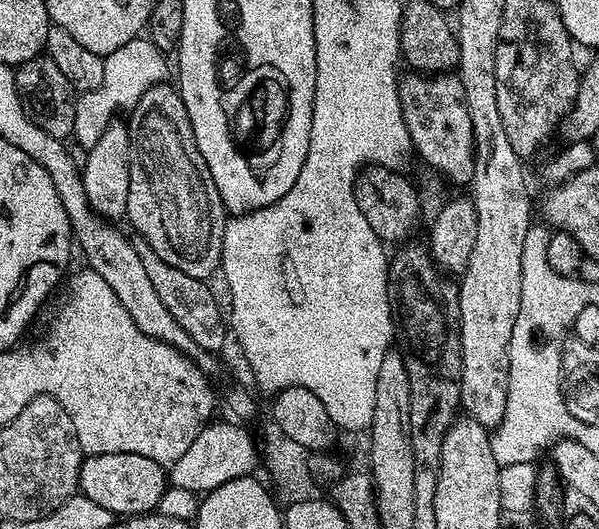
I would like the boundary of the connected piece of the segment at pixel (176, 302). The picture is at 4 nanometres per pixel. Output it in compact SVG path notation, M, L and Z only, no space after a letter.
M143 238L134 239L133 245L139 254L139 262L143 262L143 267L147 270L151 287L154 288L155 294L159 294L159 302L163 302L163 306L171 310L171 318L175 318L175 322L179 322L179 326L183 326L183 330L187 330L187 334L195 338L200 348L214 354L220 353L220 348L225 344L227 328L226 325L225 328L221 325L221 308L217 305L212 290L208 288L210 285L163 262L163 258L159 258L159 254L155 254L155 250L151 250L151 246Z

